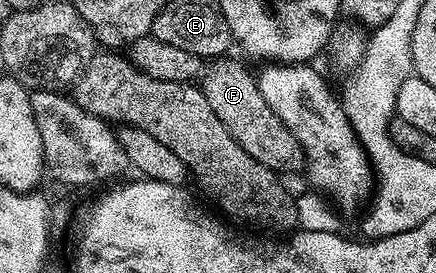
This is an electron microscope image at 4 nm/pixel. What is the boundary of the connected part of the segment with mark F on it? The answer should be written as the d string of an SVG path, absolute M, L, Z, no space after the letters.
M229 57L213 59L205 67L200 78L200 89L208 100L208 108L216 112L216 120L228 128L232 140L269 170L283 172L282 170L301 171L304 166L302 149L292 136L292 132L282 123L280 116L268 108L264 96L258 87L258 79L253 73L249 74L238 62L229 62Z

